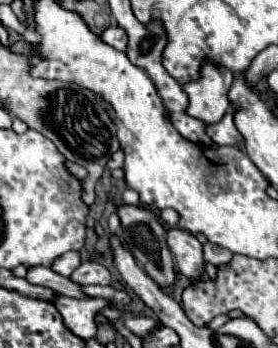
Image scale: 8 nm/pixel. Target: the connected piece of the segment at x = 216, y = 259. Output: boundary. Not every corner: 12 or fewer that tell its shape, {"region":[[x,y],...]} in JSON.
{"region":[[211,242],[203,244],[205,262],[227,264],[233,256],[229,250]]}

